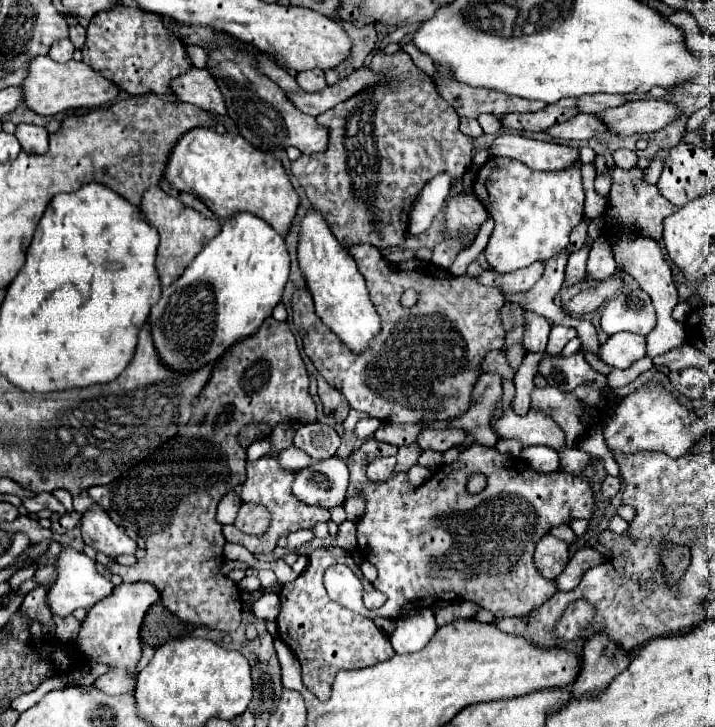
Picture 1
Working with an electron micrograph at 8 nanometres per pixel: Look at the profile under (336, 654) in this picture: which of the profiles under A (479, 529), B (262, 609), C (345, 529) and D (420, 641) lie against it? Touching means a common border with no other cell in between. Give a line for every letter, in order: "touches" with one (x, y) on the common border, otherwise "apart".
A: touches (364, 615)
B: touches (279, 606)
C: touches (342, 548)
D: touches (391, 645)

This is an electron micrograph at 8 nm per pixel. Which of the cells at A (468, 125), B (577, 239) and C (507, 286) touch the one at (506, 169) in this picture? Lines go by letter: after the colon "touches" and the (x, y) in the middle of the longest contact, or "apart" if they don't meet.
A: apart
B: touches (571, 231)
C: touches (517, 268)

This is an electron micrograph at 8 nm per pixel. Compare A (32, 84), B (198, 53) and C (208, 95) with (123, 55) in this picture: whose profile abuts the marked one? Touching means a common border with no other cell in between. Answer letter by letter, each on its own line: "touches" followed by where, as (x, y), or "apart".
A: touches (101, 74)
B: touches (188, 56)
C: touches (174, 78)

